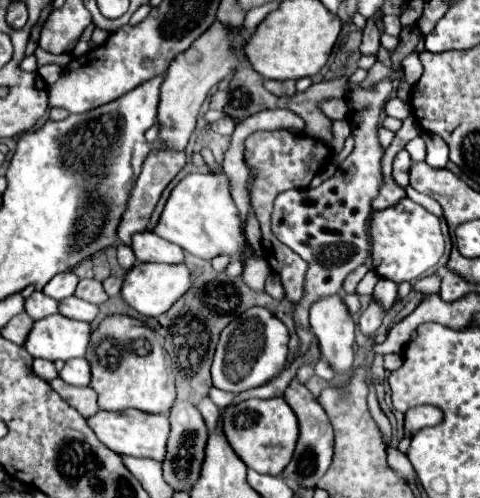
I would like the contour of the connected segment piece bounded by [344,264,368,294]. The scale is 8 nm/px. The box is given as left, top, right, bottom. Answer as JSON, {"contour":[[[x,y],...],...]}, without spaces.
{"contour":[[[362,264],[362,266],[358,266],[354,272],[350,272],[350,274],[346,276],[346,280],[344,280],[344,290],[346,290],[348,294],[356,292],[356,286],[358,286],[358,282],[364,278],[366,272],[368,272],[368,266],[366,266],[366,264]]]}

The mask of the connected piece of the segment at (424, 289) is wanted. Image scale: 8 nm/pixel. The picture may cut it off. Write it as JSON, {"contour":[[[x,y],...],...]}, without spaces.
{"contour":[[[435,274],[427,276],[418,280],[415,285],[414,289],[418,292],[432,294],[437,293],[440,289],[441,279]]]}

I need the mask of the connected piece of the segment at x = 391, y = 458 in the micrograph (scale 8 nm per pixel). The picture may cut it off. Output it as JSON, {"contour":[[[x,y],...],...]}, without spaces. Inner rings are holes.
{"contour":[[[388,448],[388,464],[404,478],[404,480],[414,480],[416,472],[410,466],[410,460],[406,454],[402,454],[398,448]]]}

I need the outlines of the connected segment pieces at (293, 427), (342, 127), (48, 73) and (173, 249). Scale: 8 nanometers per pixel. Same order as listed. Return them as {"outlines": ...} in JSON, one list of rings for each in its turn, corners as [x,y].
{"outlines":[[[[284,398],[244,400],[236,406],[228,406],[222,414],[222,424],[230,446],[244,460],[244,464],[268,476],[276,476],[288,466],[300,436],[296,414]]],[[[349,121],[334,122],[334,140],[332,140],[332,144],[330,144],[330,148],[332,148],[334,154],[338,154],[338,152],[344,148],[344,142],[346,142],[350,133]]],[[[48,64],[48,66],[38,68],[38,74],[46,80],[46,84],[54,84],[62,76],[62,68],[56,64]]],[[[148,230],[132,236],[132,250],[138,262],[166,262],[166,264],[184,262],[184,250],[180,246]]]]}

